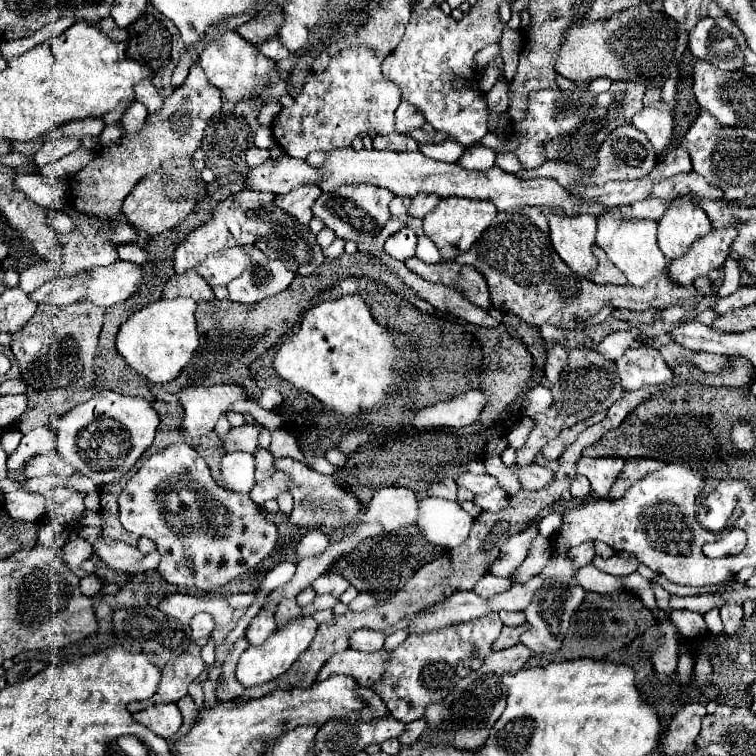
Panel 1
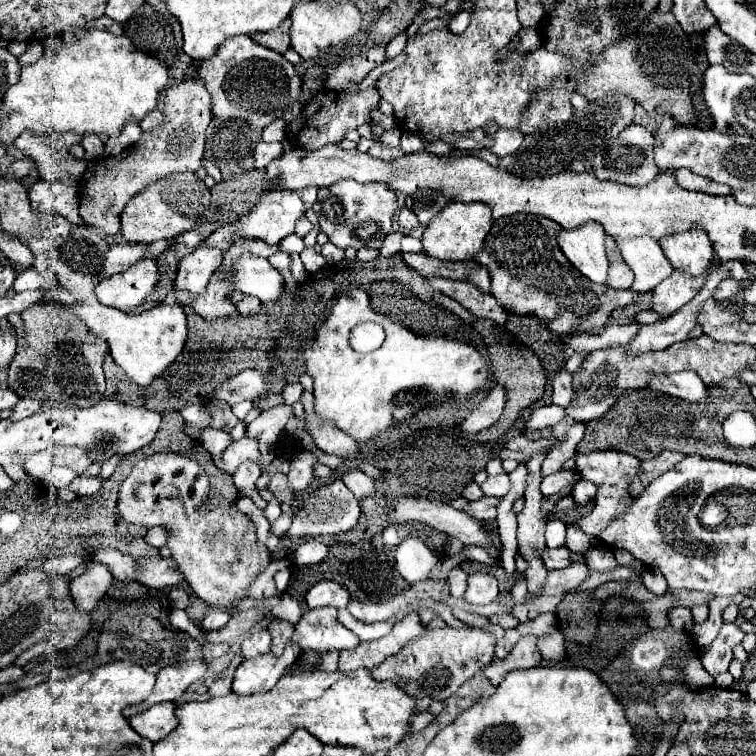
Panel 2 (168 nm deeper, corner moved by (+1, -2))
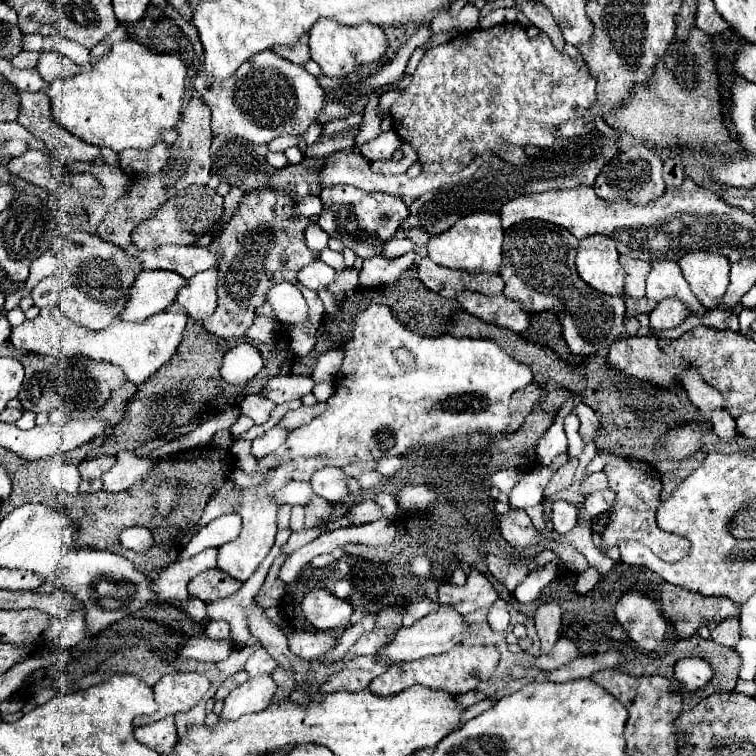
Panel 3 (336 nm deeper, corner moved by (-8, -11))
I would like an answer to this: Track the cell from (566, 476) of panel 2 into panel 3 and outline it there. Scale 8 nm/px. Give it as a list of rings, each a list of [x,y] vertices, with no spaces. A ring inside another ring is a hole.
[[[595,472],[595,474],[589,474],[589,476],[581,482],[579,492],[581,492],[583,496],[587,496],[587,494],[593,494],[595,490],[603,490],[605,486],[607,486],[607,476],[605,476],[603,472]]]

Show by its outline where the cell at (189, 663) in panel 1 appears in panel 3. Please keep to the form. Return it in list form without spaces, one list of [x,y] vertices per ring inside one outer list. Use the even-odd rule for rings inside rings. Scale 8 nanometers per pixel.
[[[173,672],[165,674],[155,686],[155,702],[157,702],[157,712],[153,716],[145,718],[135,718],[135,726],[145,726],[151,722],[157,722],[165,716],[173,716],[177,712],[187,712],[193,708],[203,694],[209,690],[209,680],[203,674],[197,672]]]

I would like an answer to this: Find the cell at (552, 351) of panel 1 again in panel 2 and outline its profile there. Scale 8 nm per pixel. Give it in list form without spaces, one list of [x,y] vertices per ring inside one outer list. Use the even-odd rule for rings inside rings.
[[[562,369],[556,373],[554,381],[552,381],[552,403],[560,405],[560,407],[568,407],[572,401],[572,375]]]

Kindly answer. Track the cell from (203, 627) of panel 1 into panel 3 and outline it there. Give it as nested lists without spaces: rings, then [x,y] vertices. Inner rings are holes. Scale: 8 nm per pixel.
[[[221,620],[219,622],[209,622],[207,628],[205,628],[205,634],[213,640],[223,640],[223,638],[229,638],[231,628],[229,628],[227,622],[221,622]]]

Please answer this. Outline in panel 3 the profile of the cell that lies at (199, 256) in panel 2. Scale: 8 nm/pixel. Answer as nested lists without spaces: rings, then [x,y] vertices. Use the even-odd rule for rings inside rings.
[[[209,268],[189,278],[189,284],[177,294],[177,302],[195,322],[213,314],[217,306],[217,270]]]

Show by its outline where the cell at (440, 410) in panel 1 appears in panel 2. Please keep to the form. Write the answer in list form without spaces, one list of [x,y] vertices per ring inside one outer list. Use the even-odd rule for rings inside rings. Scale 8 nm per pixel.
[[[494,385],[488,395],[482,399],[482,403],[466,417],[466,421],[460,425],[466,433],[478,433],[482,429],[488,429],[492,423],[496,423],[504,411],[506,403],[506,391],[502,385]]]

